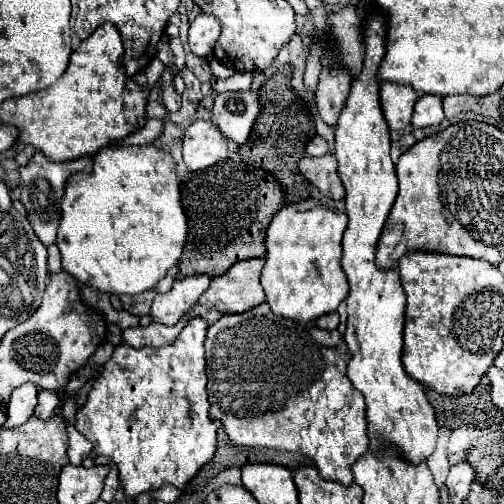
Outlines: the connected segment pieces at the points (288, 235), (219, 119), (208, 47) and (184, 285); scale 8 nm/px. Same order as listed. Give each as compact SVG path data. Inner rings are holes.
M312 198L284 205L270 221L266 231L266 263L262 287L270 309L286 319L310 323L332 313L348 295L348 281L340 267L342 233L348 225L344 211L322 207Z
M256 73L250 91L226 91L218 93L212 105L212 119L222 135L238 145L242 145L260 113L258 89L264 83L264 75Z
M198 15L192 23L190 23L190 31L188 31L188 45L190 51L196 57L206 57L212 53L214 43L218 41L220 35L220 23L212 17L212 15Z
M208 275L184 277L176 281L168 293L156 295L150 311L152 321L164 325L176 325L186 315L186 311L190 311L190 307L196 305L198 297L208 287L208 281L210 281Z

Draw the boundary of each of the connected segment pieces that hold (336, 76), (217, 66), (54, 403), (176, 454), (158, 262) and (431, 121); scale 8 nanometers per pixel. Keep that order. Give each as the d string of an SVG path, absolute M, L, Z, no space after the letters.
M324 69L320 73L320 83L316 89L316 105L322 121L332 129L336 127L338 115L348 99L350 83L352 83L352 77L346 71Z
M216 59L210 61L210 69L212 69L212 75L218 77L218 79L226 79L226 77L232 77L232 75L234 75L234 69L222 65L222 63L216 61Z
M42 389L42 391L38 393L38 405L36 405L36 409L34 409L34 415L40 417L40 419L48 419L58 405L60 405L58 395L56 395L54 391Z
M194 317L166 347L142 347L132 349L128 345L116 347L110 361L102 367L100 377L90 389L86 403L76 411L74 427L94 445L96 455L110 457L118 467L120 485L125 494L135 497L146 491L160 489L162 485L174 485L184 489L186 483L208 463L216 451L218 423L208 419L206 399L206 361L204 339L206 321Z
M152 145L104 147L94 155L92 173L70 175L62 195L62 219L56 237L62 269L76 281L102 293L136 295L154 289L166 271L178 263L188 229L174 165L174 159L166 151Z
M422 95L416 105L414 105L414 113L412 113L412 127L428 127L428 125L440 125L440 121L444 119L444 111L442 111L442 99L436 95Z

